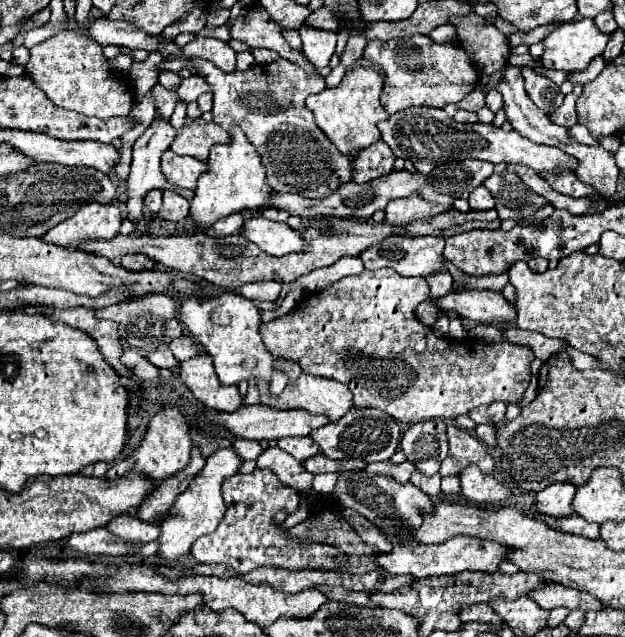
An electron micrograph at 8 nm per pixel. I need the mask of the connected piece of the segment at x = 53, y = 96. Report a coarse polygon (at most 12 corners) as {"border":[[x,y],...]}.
{"border":[[62,30],[30,48],[30,76],[56,106],[130,114],[128,76],[98,42]]}

